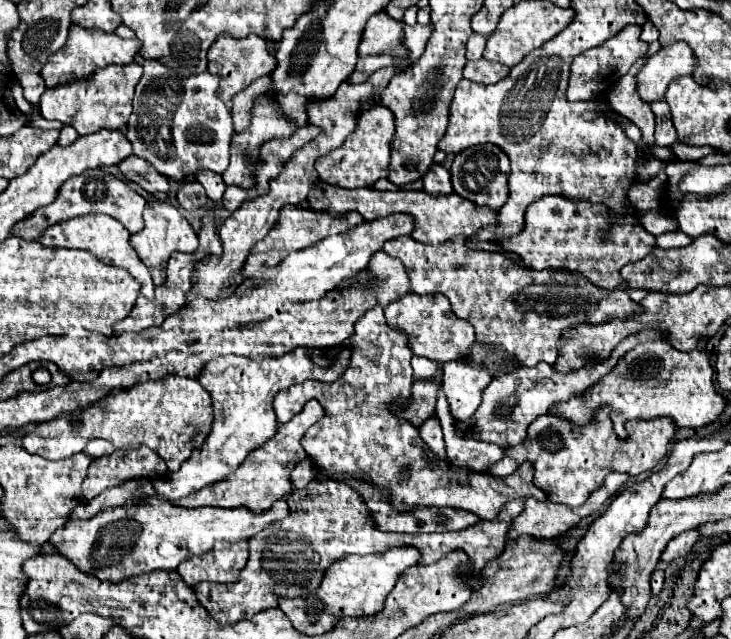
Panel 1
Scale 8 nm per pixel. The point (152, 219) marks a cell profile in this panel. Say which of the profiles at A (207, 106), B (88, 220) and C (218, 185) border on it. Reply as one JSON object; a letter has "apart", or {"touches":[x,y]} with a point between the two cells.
{"A":"apart","B":{"touches":[141,261]},"C":"apart"}

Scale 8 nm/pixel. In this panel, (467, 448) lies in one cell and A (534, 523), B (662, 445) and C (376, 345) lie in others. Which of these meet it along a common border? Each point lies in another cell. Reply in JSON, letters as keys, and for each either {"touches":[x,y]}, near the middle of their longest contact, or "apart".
{"A":"apart","B":{"touches":[497,461]},"C":{"touches":[466,468]}}

